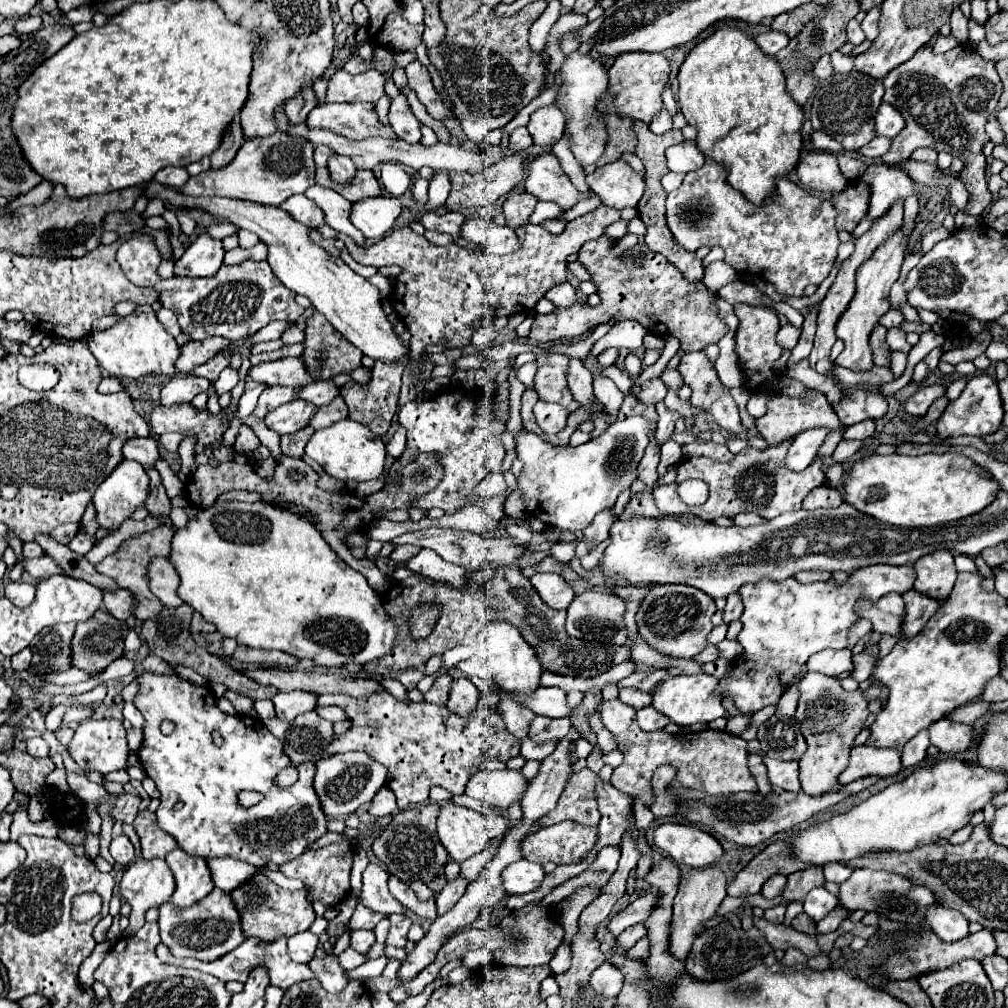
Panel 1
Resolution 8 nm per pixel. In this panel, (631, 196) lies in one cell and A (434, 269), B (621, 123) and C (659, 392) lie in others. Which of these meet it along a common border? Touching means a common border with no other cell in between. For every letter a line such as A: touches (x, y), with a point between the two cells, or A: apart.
A: touches (617, 208)
B: touches (609, 162)
C: apart

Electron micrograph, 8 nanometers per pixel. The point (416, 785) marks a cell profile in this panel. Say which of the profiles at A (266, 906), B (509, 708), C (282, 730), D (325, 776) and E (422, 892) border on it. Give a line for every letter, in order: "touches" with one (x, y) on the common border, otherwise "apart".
A: apart
B: touches (506, 725)
C: touches (326, 746)
D: touches (366, 754)
E: apart

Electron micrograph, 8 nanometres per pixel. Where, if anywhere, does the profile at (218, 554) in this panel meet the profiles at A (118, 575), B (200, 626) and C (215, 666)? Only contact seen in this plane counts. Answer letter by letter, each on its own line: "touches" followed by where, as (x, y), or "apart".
A: touches (170, 542)
B: touches (206, 620)
C: touches (189, 605)

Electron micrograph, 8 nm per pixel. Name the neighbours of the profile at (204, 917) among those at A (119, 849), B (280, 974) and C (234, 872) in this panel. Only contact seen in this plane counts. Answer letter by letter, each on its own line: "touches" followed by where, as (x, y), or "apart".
A: apart
B: touches (197, 958)
C: touches (222, 889)

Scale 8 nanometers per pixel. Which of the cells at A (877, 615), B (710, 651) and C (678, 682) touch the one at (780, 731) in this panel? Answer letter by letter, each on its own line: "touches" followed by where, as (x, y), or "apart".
A: apart
B: apart
C: apart

